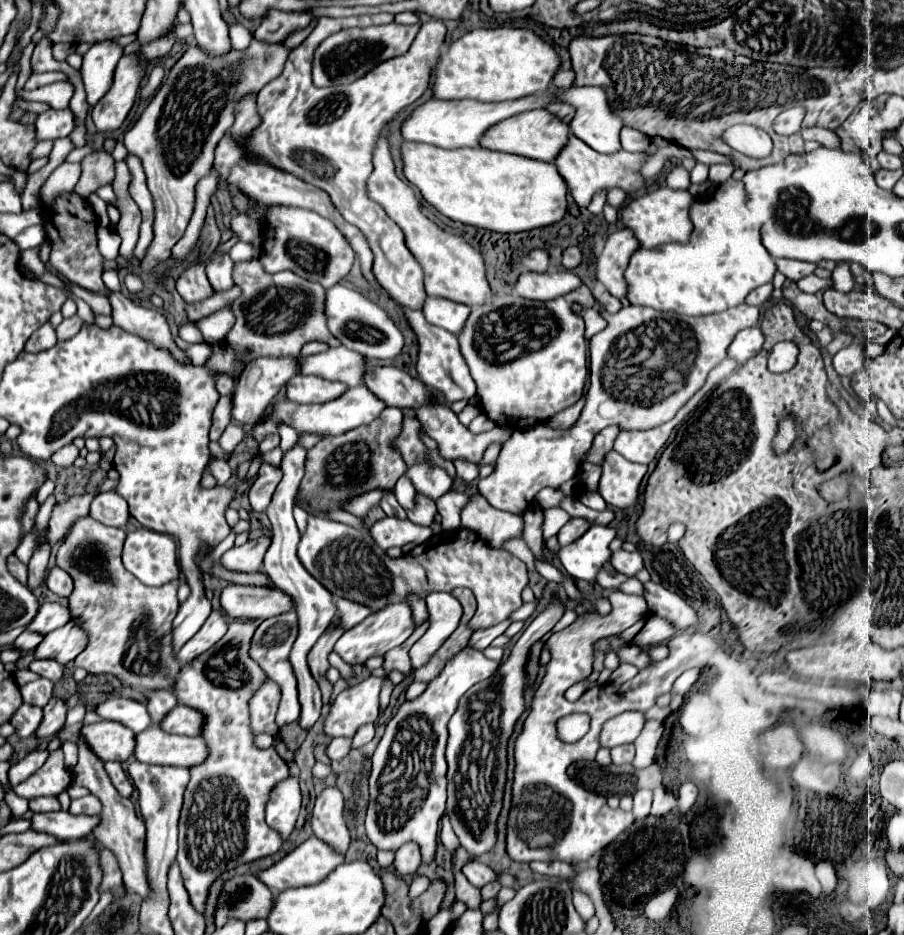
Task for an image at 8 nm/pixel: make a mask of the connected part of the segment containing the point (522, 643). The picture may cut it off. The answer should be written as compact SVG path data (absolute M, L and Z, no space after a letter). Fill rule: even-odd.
M550 604L540 612L532 624L522 632L518 642L512 646L510 656L498 666L496 674L484 682L472 686L460 700L454 716L448 722L448 802L446 810L450 824L460 844L474 856L490 852L498 840L498 816L504 800L506 768L508 768L508 742L516 722L526 710L524 688L526 688L526 662L530 646L536 644L552 626L562 618L562 604Z

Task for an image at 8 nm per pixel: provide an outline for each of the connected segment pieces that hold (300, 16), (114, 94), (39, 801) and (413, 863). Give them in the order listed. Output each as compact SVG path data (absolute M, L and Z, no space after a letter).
M268 10L268 14L264 16L262 24L258 26L258 30L254 32L256 38L260 40L268 40L272 44L278 44L282 40L286 40L286 36L292 30L304 28L308 26L312 20L312 16L308 12L280 12L280 10Z
M134 56L120 58L114 72L114 82L108 94L92 110L92 120L98 130L104 130L104 132L114 130L124 122L130 108L134 106L134 98L140 88L142 76L144 72L138 66Z
M36 798L36 800L30 800L30 810L34 810L34 812L60 810L60 802L58 802L58 798Z
M406 842L404 846L398 848L396 852L396 860L394 860L394 870L400 874L400 876L406 876L406 874L414 874L418 870L422 862L422 856L420 856L420 846L416 842Z

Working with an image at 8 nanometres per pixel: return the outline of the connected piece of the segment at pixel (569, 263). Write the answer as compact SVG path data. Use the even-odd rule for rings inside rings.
M568 246L564 250L564 256L562 256L562 266L566 270L574 270L576 266L580 266L582 258L584 258L584 254L582 254L582 250L578 246Z

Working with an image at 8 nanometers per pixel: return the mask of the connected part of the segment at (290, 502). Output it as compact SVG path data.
M296 442L288 452L284 452L282 458L282 472L284 478L278 484L274 498L266 510L270 522L272 522L272 546L268 548L268 554L264 556L264 572L270 574L270 578L276 582L276 588L284 590L284 594L290 596L290 600L294 602L294 610L298 614L298 638L290 650L290 664L294 668L294 676L298 680L298 692L300 692L300 704L302 704L302 714L300 714L300 726L302 728L310 728L318 718L320 718L320 710L322 710L322 694L318 688L318 682L312 678L310 670L308 670L308 662L306 656L310 652L310 648L316 644L316 640L322 636L322 632L326 630L326 626L330 624L336 606L332 604L332 594L320 586L320 582L316 582L308 570L300 564L298 556L296 556L296 546L300 542L300 534L298 534L298 526L294 520L294 496L298 492L300 480L304 476L304 460L306 460L306 448Z

